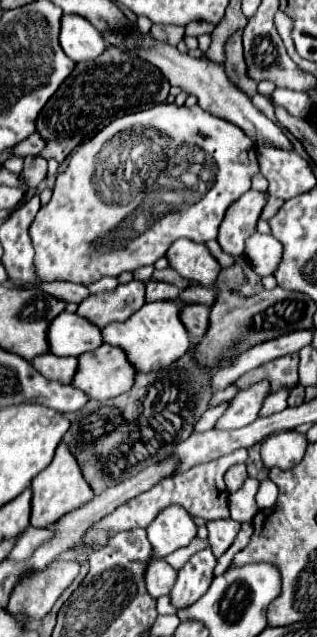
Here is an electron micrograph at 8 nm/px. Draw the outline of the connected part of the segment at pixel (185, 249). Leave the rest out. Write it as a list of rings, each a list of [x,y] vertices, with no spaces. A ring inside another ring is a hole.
[[[177,239],[165,257],[171,269],[185,279],[195,279],[199,285],[211,287],[211,283],[215,283],[215,275],[219,275],[221,265],[203,243]]]

